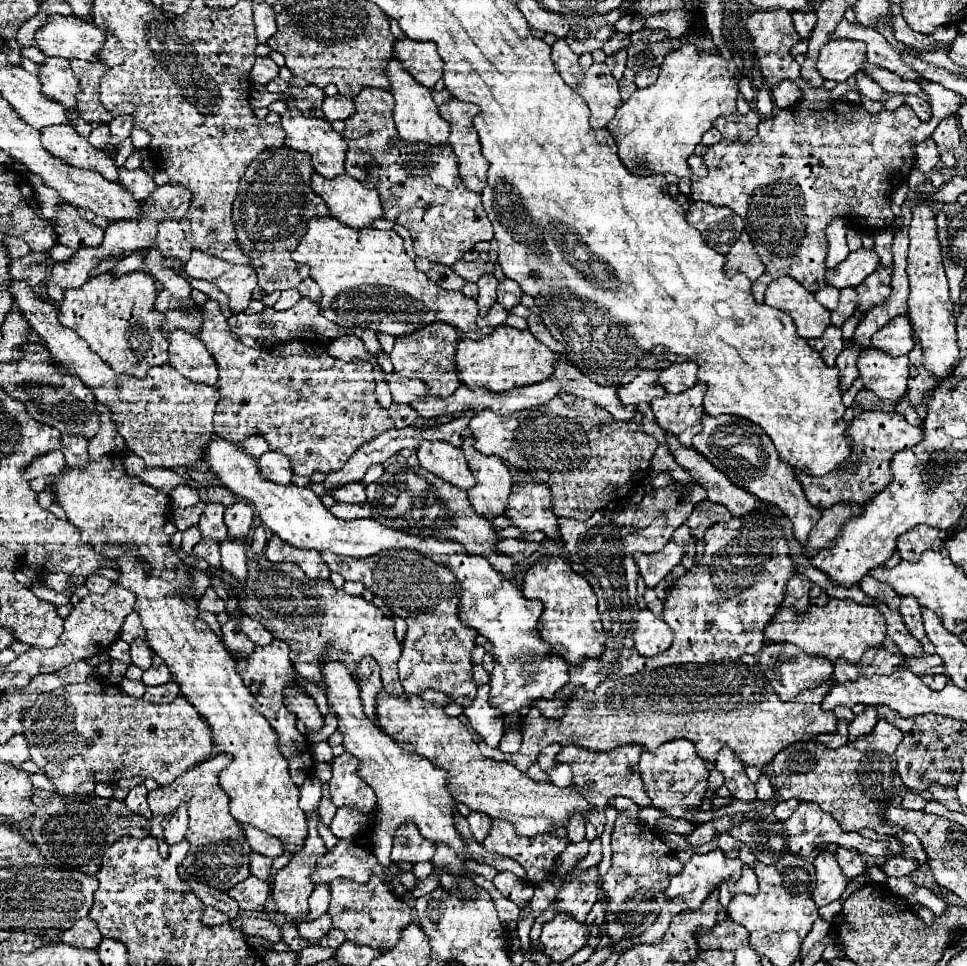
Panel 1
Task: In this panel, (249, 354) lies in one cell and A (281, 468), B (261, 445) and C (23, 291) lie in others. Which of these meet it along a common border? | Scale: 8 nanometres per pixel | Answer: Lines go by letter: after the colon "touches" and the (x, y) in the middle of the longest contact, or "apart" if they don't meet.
A: touches (286, 458)
B: touches (260, 436)
C: touches (215, 408)

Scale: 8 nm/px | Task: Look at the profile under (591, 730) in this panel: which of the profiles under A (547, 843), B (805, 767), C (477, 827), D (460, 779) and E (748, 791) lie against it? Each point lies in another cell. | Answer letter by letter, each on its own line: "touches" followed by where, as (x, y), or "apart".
A: apart
B: touches (783, 748)
C: apart
D: touches (497, 760)
E: touches (732, 752)

